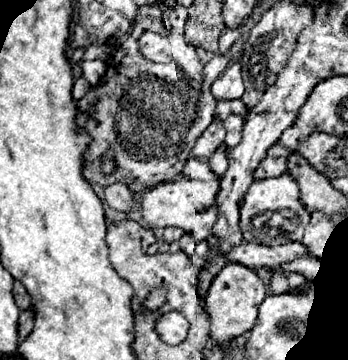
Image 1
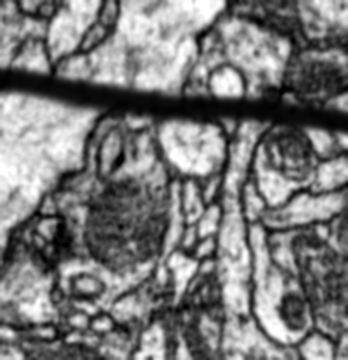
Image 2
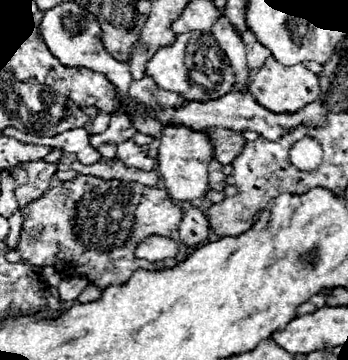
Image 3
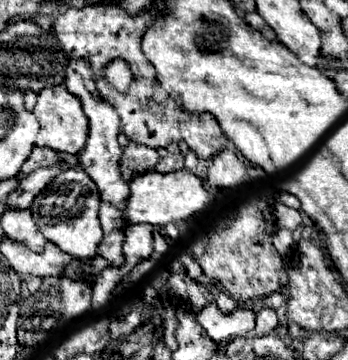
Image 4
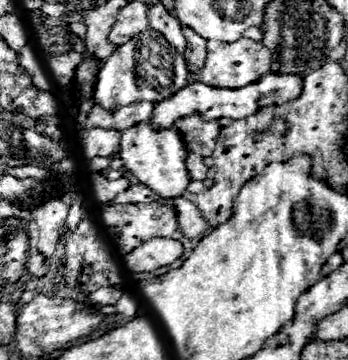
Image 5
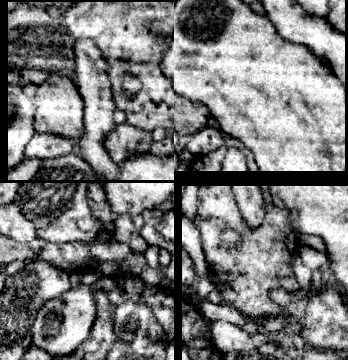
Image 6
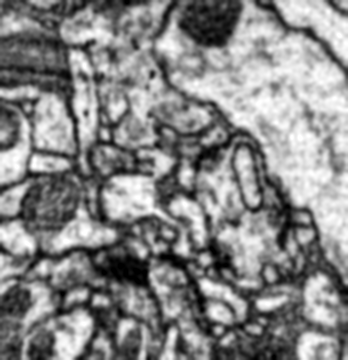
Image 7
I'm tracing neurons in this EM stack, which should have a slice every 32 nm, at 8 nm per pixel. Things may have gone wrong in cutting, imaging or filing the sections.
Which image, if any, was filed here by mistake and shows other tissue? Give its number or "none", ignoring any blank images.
none

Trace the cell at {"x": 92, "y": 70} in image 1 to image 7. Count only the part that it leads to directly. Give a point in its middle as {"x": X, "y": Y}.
{"x": 304, "y": 236}

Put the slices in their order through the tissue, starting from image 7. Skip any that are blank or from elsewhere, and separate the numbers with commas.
7, 6, 5, 4, 3, 2, 1

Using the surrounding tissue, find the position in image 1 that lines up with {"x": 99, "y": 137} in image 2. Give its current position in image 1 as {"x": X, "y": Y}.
{"x": 95, "y": 165}

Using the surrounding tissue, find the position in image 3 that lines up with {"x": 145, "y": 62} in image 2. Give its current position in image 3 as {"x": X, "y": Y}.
{"x": 307, "y": 245}

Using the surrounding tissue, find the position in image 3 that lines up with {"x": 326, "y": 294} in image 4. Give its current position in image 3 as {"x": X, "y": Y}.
{"x": 1, "y": 294}

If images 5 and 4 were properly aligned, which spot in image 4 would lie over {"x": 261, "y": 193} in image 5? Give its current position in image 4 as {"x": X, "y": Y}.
{"x": 188, "y": 89}

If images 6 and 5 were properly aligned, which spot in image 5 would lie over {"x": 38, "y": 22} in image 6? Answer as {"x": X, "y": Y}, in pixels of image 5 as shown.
{"x": 328, "y": 38}

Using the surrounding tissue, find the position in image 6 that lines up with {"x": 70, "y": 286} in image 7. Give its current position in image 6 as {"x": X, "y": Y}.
{"x": 73, "y": 272}

